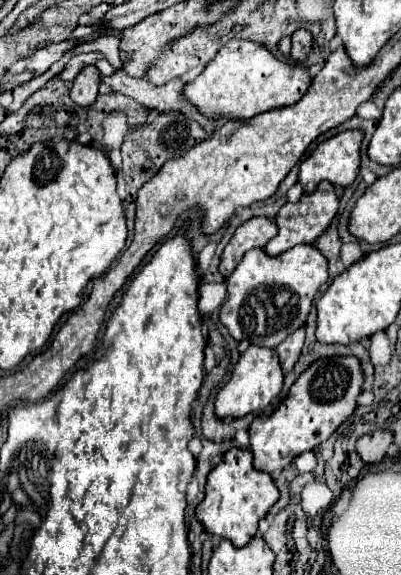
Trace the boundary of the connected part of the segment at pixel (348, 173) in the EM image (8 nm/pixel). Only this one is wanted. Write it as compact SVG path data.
M342 131L322 143L302 161L300 165L300 177L298 181L304 185L306 193L312 193L320 181L330 181L332 185L348 187L354 183L358 169L360 169L360 147L362 147L364 133L362 131Z

